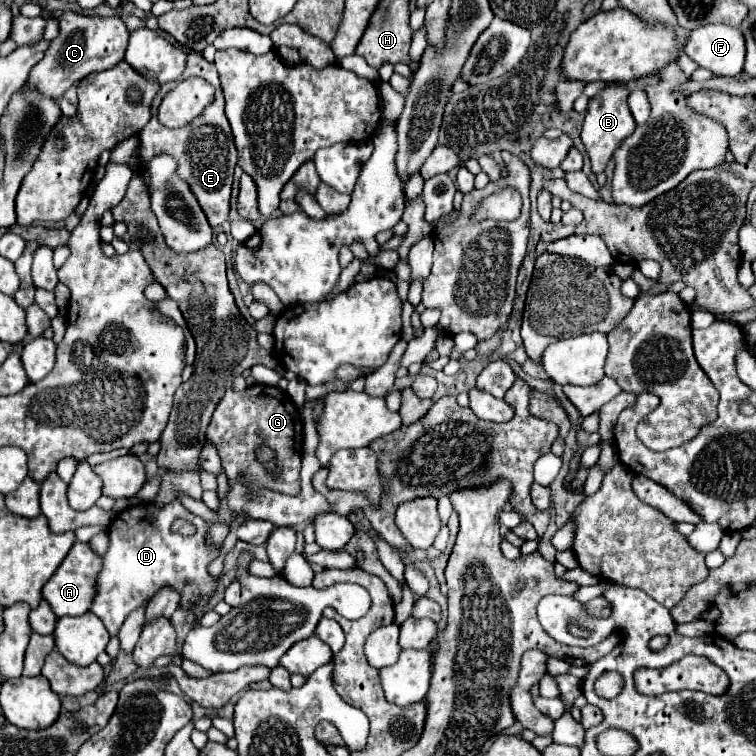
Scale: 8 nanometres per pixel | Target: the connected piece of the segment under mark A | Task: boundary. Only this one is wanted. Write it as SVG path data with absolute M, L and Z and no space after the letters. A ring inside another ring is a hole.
M76 542L64 562L58 566L54 576L46 582L42 588L42 598L50 604L52 612L56 616L80 616L90 608L90 600L94 596L94 584L96 584L96 574L102 568L102 560L94 556L88 544Z

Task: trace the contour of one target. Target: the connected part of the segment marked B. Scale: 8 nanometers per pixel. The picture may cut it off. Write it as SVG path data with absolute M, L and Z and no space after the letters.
M606 86L600 90L598 96L590 98L588 102L588 110L586 110L586 120L584 120L584 128L582 128L582 142L588 150L590 162L592 162L592 172L600 174L606 166L606 162L612 158L614 150L620 146L620 142L630 136L636 128L636 122L632 118L632 112L628 108L628 94L630 90L626 86Z

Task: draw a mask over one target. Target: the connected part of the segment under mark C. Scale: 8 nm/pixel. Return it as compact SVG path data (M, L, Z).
M64 12L58 26L58 38L52 40L46 56L32 68L30 78L26 82L52 100L58 100L74 82L80 82L90 72L102 72L122 62L130 38L130 30L126 28L120 16L88 18L74 12Z

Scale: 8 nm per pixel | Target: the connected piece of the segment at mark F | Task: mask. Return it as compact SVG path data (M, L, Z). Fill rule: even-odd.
M708 24L694 28L684 52L702 68L718 76L734 76L744 66L742 32L728 24Z

